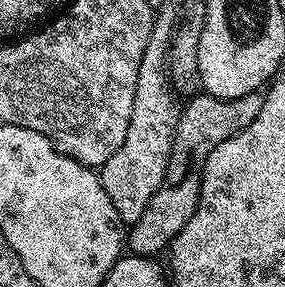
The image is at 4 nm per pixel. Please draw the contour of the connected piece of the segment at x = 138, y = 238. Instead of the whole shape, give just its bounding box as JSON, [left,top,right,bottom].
[128,93,263,257]

